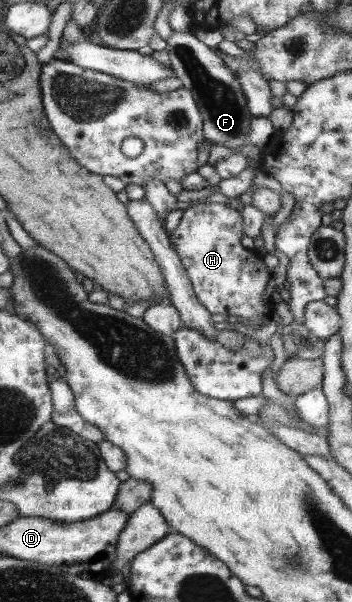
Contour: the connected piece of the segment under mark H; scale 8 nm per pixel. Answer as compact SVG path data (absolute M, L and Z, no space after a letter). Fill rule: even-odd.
M197 203L185 209L177 228L169 232L171 244L174 244L183 267L187 269L198 302L212 315L225 314L231 320L238 319L249 324L249 328L259 330L263 326L263 320L274 312L271 298L267 299L265 296L265 288L273 274L263 264L262 256L256 250L243 247L243 236L243 215L225 203Z

